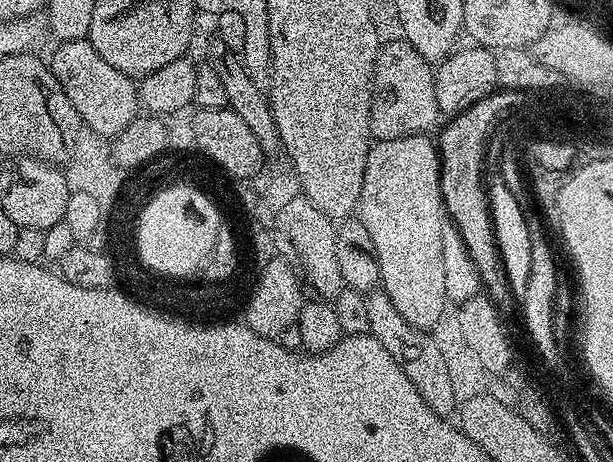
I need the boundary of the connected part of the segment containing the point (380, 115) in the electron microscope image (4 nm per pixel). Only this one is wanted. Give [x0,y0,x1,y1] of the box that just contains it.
[368,36,439,142]

